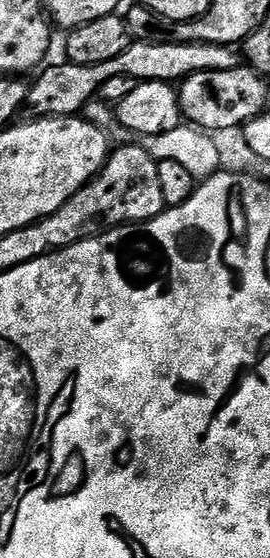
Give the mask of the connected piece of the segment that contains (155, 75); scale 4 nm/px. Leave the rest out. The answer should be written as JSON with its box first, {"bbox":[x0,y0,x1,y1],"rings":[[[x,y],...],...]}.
{"bbox":[28,41,239,116],"rings":[[[130,41],[127,52],[98,66],[53,66],[41,79],[29,87],[28,109],[41,116],[77,116],[92,98],[98,97],[101,85],[111,76],[131,76],[136,82],[180,83],[195,72],[223,72],[239,65],[239,54],[234,47],[219,44],[171,44],[170,42]]]}

